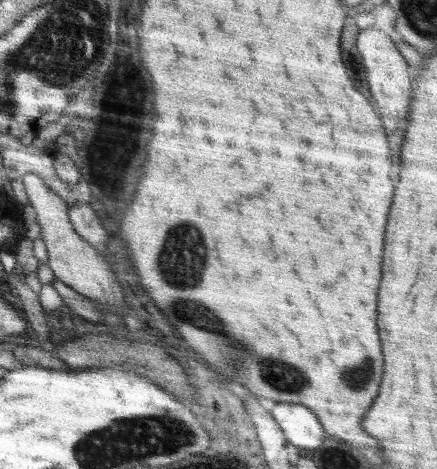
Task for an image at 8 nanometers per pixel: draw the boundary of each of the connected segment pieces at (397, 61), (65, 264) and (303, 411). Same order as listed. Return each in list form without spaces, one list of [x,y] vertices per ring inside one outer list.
[[[373,26],[360,30],[357,36],[356,48],[363,60],[368,84],[370,84],[370,94],[372,94],[374,104],[378,108],[376,112],[380,114],[380,120],[384,124],[386,134],[392,134],[402,124],[404,114],[408,110],[408,102],[410,102],[409,65],[396,48],[394,41],[384,31],[375,29]]]
[[[25,174],[22,183],[29,204],[36,211],[36,219],[42,229],[40,238],[44,241],[48,253],[46,263],[53,270],[55,278],[88,299],[102,302],[104,306],[114,306],[106,302],[122,302],[122,287],[110,269],[110,259],[74,231],[68,217],[68,205],[60,196],[54,194],[50,186],[37,174]]]
[[[276,403],[270,411],[286,439],[302,452],[320,448],[326,432],[318,416],[302,404]]]

